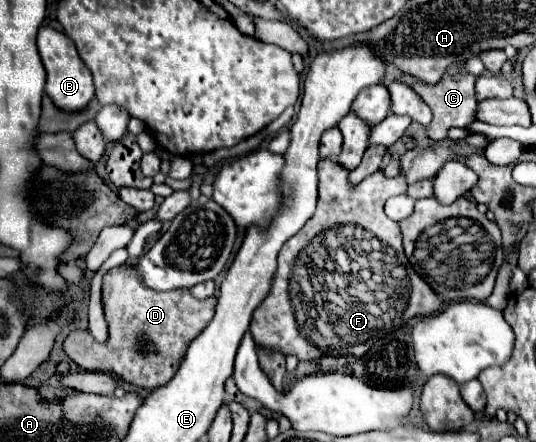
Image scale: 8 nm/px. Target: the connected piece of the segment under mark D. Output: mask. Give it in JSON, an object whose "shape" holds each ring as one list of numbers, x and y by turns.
{"shape":[[122,264,108,271,103,277,101,288,102,305,104,305,104,317,108,323,110,337,106,343,98,343,88,331,72,331,64,341,66,355,82,369,86,371,102,371,110,373,114,377,120,377,122,381,144,387,144,389,156,389,164,385,172,375,176,373,178,365,182,363,186,349,190,341,210,323,216,309,216,297,208,299,196,299,190,295,188,289,174,289,174,291,152,291,140,285,140,276,134,266]]}

